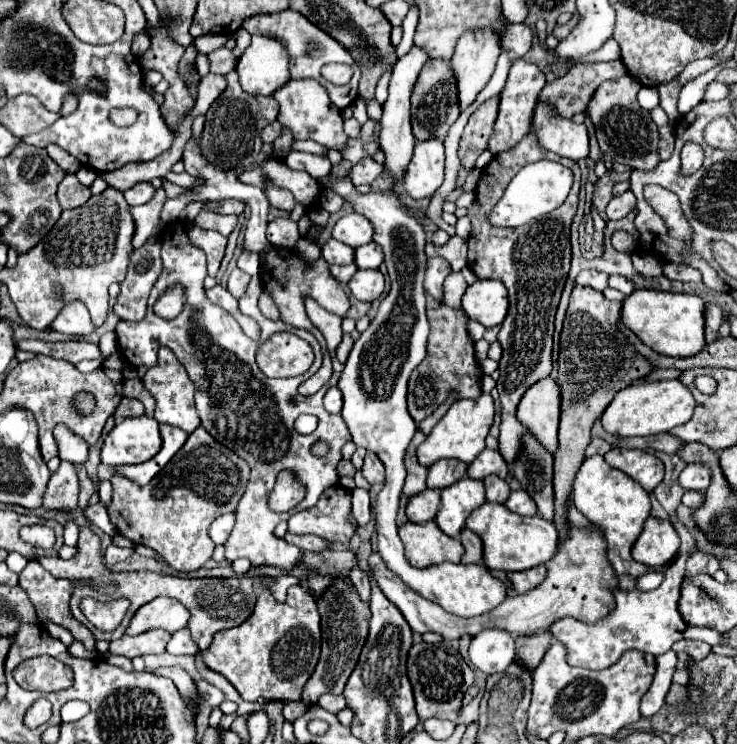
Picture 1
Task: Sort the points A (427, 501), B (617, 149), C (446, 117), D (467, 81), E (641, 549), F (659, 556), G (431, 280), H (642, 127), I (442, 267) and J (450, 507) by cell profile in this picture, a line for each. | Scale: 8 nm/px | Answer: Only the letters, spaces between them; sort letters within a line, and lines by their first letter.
A
B H
C
D
E F
G I
J

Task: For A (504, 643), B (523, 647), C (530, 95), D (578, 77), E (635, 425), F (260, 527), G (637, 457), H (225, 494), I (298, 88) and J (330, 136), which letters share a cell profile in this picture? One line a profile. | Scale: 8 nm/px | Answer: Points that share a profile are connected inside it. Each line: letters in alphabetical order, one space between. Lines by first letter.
A
B
C
D
E
F
G
H
I J

